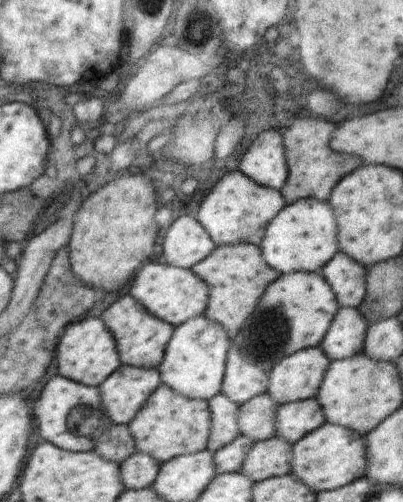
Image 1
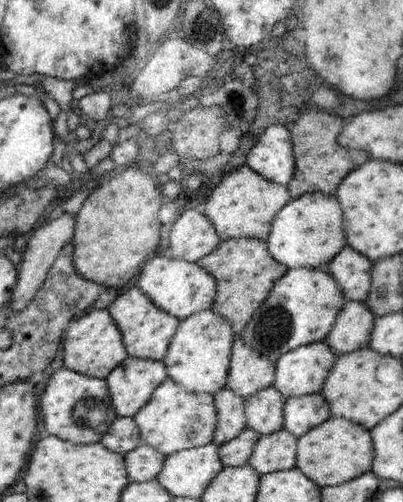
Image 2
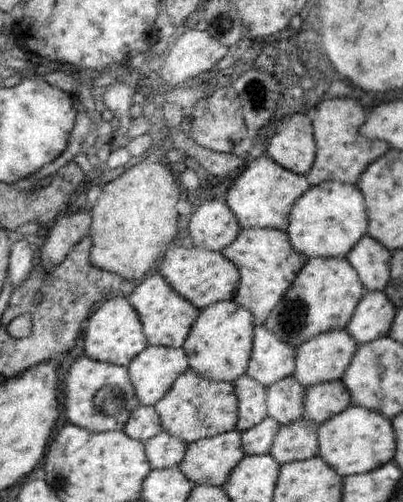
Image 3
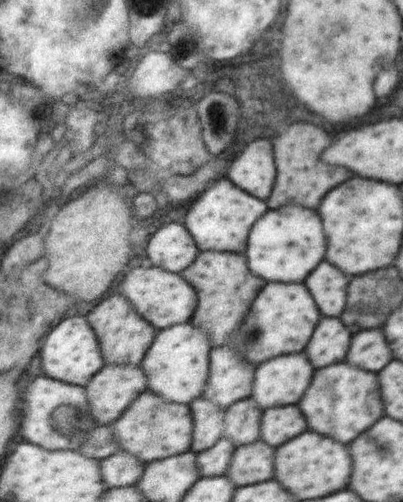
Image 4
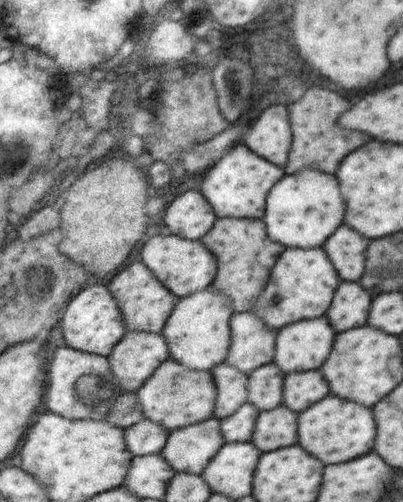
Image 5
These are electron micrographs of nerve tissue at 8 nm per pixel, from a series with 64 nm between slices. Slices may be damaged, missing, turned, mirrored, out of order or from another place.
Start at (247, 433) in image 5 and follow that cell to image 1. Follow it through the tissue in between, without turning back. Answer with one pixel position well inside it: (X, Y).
(230, 460)

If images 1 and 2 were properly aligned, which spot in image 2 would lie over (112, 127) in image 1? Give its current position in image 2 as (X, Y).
(119, 120)

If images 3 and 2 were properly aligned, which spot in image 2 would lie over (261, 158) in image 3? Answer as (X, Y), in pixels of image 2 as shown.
(241, 169)

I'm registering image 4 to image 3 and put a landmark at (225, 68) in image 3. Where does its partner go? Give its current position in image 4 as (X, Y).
(187, 90)

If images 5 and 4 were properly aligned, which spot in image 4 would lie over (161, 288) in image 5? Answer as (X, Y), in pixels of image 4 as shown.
(142, 319)

